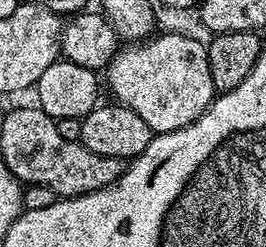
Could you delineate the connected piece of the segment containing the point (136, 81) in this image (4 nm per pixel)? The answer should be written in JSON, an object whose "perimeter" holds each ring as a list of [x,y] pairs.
{"perimeter":[[[162,32],[121,47],[106,69],[106,88],[116,95],[113,96],[115,103],[134,110],[153,134],[190,126],[217,95],[214,78],[210,78],[205,41],[183,36],[180,32]]]}

